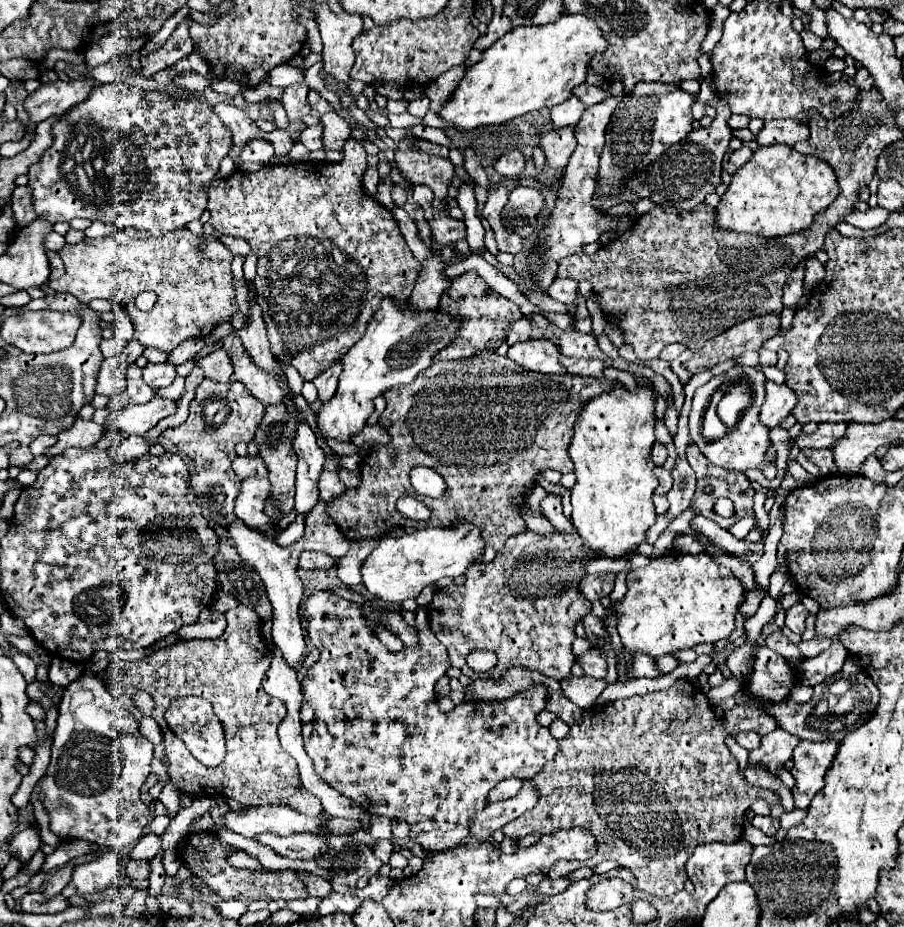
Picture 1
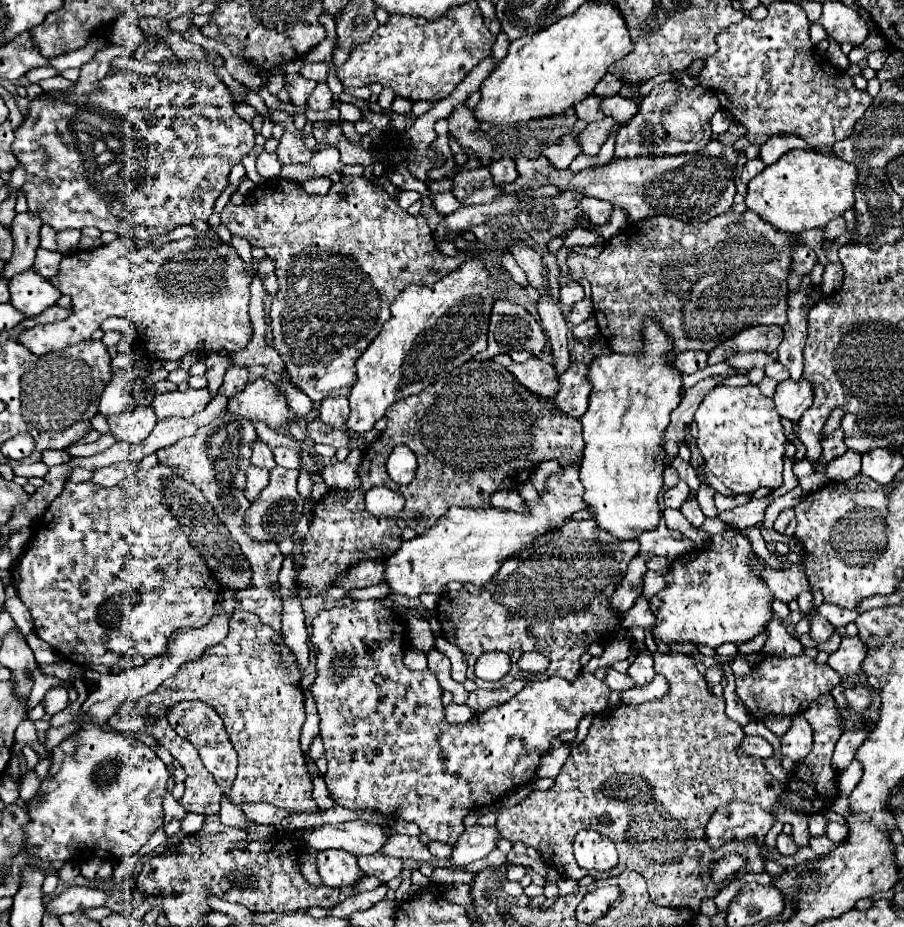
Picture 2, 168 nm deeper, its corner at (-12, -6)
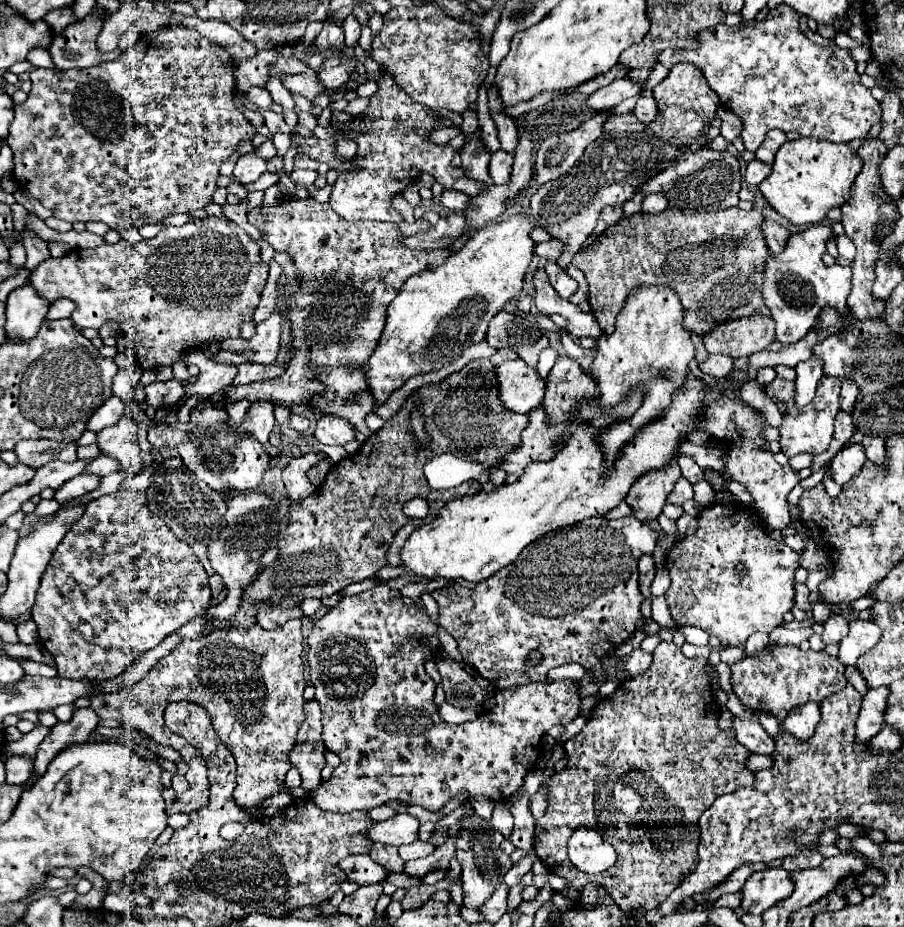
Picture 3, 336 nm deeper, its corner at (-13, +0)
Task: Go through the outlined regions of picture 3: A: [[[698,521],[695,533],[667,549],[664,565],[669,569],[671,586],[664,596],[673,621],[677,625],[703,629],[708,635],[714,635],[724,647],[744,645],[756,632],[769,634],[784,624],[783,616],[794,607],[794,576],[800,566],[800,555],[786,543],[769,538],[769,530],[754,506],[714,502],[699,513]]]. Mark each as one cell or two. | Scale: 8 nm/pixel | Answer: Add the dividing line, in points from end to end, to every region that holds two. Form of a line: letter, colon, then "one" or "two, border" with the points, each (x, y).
A: one

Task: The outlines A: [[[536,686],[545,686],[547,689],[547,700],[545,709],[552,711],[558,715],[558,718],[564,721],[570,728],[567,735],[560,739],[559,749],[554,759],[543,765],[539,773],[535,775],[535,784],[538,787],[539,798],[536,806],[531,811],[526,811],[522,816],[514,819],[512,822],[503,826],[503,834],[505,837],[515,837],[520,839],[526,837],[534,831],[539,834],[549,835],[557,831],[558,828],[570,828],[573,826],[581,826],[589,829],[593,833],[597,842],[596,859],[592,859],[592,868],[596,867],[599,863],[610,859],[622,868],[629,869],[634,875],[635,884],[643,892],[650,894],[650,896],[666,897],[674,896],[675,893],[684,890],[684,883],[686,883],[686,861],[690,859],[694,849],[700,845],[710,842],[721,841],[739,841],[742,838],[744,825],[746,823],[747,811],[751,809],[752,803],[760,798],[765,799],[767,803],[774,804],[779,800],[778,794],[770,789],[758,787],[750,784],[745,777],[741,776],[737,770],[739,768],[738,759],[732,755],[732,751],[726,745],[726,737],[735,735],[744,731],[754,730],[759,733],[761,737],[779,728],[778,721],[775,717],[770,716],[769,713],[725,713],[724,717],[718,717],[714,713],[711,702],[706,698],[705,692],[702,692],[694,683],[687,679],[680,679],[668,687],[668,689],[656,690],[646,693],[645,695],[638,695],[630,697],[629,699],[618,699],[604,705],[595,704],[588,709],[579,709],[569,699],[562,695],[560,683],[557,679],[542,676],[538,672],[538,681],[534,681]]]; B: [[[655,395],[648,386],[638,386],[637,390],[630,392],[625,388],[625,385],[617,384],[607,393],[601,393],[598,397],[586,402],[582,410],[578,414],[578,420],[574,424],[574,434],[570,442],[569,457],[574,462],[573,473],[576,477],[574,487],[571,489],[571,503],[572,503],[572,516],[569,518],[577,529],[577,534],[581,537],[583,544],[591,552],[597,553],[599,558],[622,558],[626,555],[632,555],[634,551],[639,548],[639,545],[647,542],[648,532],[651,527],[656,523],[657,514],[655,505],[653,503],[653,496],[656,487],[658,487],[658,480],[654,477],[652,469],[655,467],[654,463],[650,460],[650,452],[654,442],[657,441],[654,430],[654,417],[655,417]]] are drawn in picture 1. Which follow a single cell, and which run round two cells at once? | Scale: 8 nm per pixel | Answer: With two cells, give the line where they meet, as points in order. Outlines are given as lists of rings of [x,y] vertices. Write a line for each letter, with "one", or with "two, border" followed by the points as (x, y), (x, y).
A: one
B: one

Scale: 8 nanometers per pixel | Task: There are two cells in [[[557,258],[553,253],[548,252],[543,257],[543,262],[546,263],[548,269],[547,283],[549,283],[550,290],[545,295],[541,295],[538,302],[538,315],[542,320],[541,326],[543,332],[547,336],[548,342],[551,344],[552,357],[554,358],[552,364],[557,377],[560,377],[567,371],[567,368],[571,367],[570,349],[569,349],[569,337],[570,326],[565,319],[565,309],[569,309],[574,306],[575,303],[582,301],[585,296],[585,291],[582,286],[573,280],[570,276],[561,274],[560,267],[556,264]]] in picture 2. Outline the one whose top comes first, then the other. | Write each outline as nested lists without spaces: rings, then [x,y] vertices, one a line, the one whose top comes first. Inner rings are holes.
[[[548,252],[543,257],[548,269],[547,283],[550,290],[545,295],[541,295],[538,302],[538,315],[542,320],[541,326],[551,344],[552,364],[557,377],[560,377],[571,367],[569,337],[570,326],[565,319],[565,309],[559,303],[559,274],[560,267],[556,264],[557,258],[553,253]]]
[[[559,274],[559,287],[559,303],[564,309],[569,309],[584,299],[584,289],[570,276]]]

